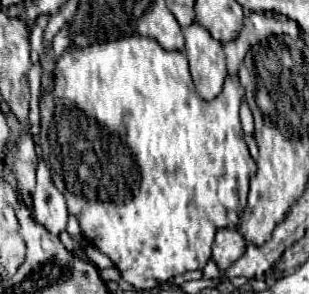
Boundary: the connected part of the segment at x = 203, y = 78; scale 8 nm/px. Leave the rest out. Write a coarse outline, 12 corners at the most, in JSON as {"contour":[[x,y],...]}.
{"contour":[[204,27],[184,29],[196,91],[212,101],[226,79],[220,41]]}

